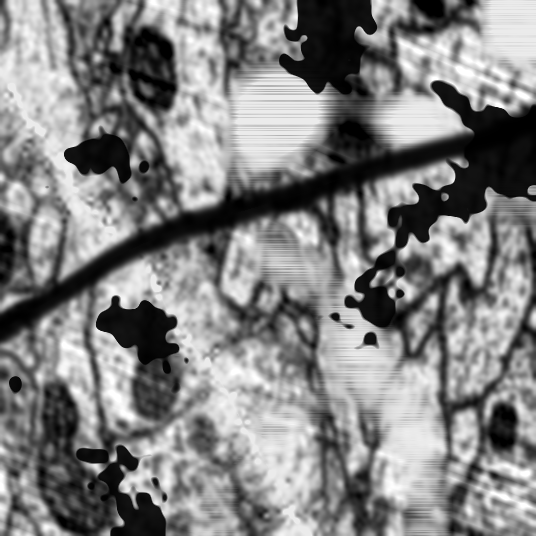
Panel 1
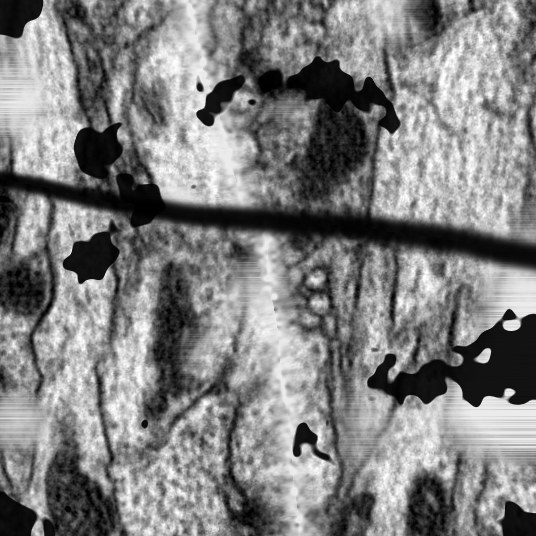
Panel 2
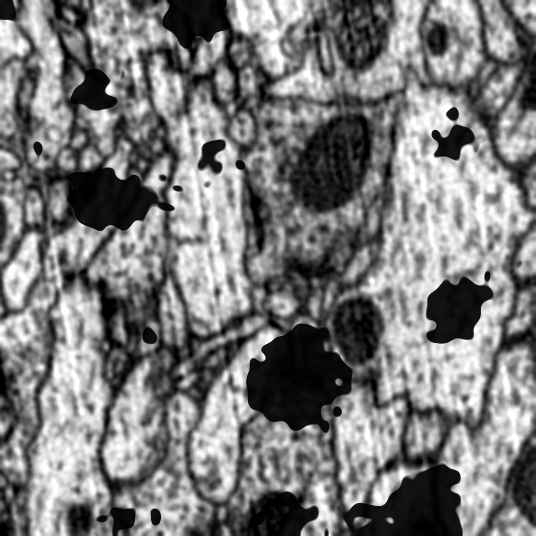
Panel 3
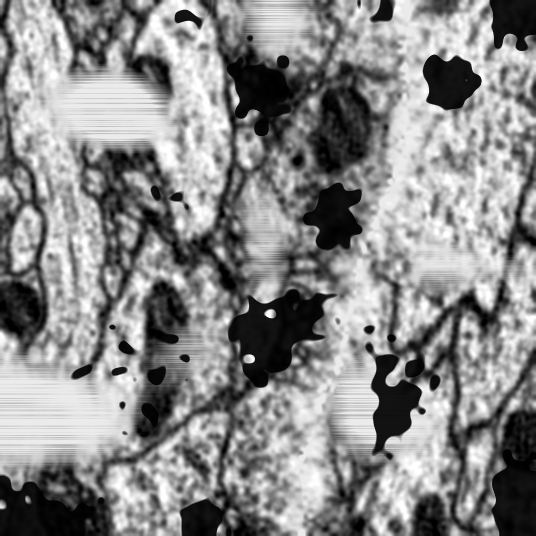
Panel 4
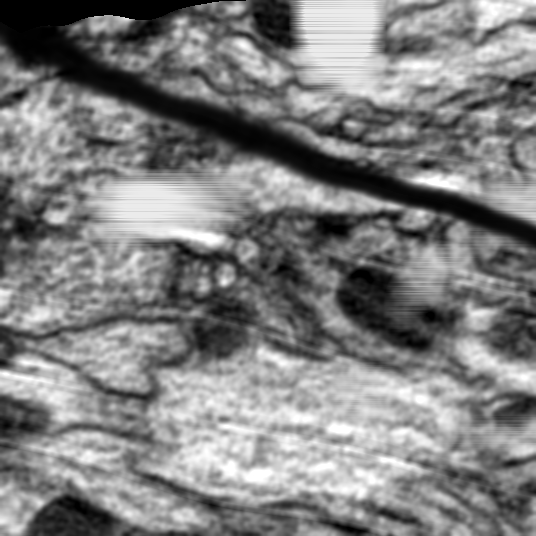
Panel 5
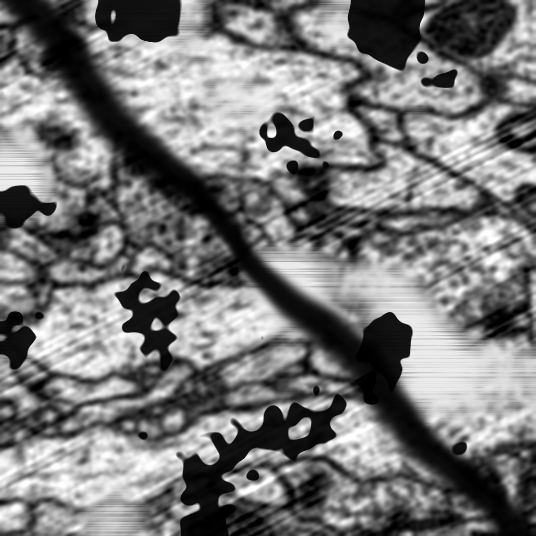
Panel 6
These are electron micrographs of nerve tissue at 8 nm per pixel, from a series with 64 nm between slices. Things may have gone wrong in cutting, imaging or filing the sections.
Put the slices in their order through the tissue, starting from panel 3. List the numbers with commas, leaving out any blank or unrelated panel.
3, 5, 6, 2, 4, 1

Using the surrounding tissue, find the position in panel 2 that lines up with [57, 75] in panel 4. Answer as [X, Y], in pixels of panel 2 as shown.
[58, 91]

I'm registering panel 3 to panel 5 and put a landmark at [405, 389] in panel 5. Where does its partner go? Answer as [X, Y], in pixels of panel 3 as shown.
[411, 142]

